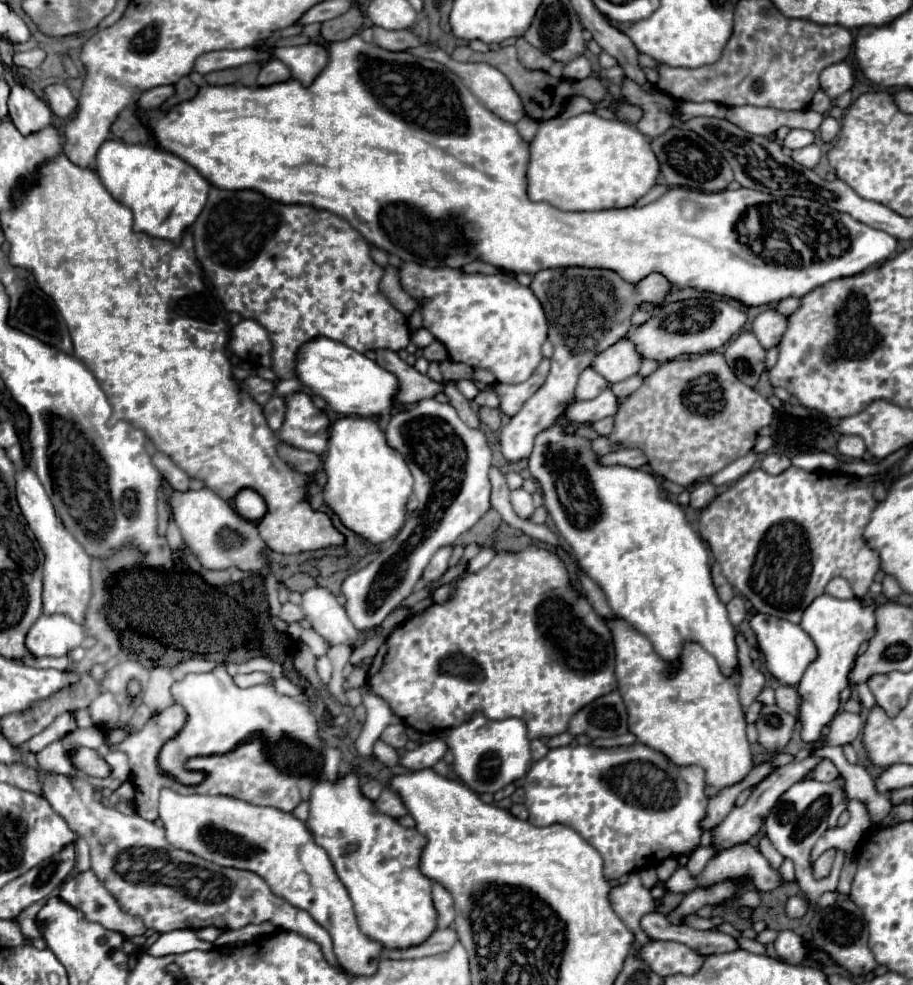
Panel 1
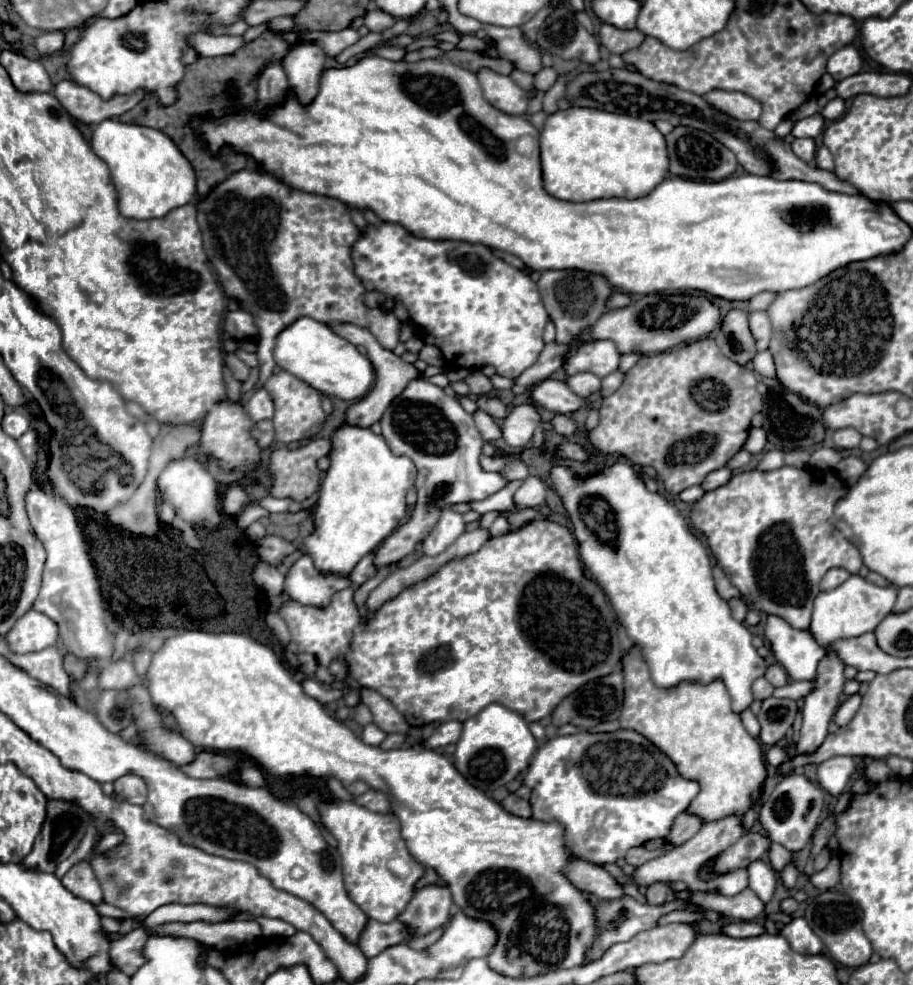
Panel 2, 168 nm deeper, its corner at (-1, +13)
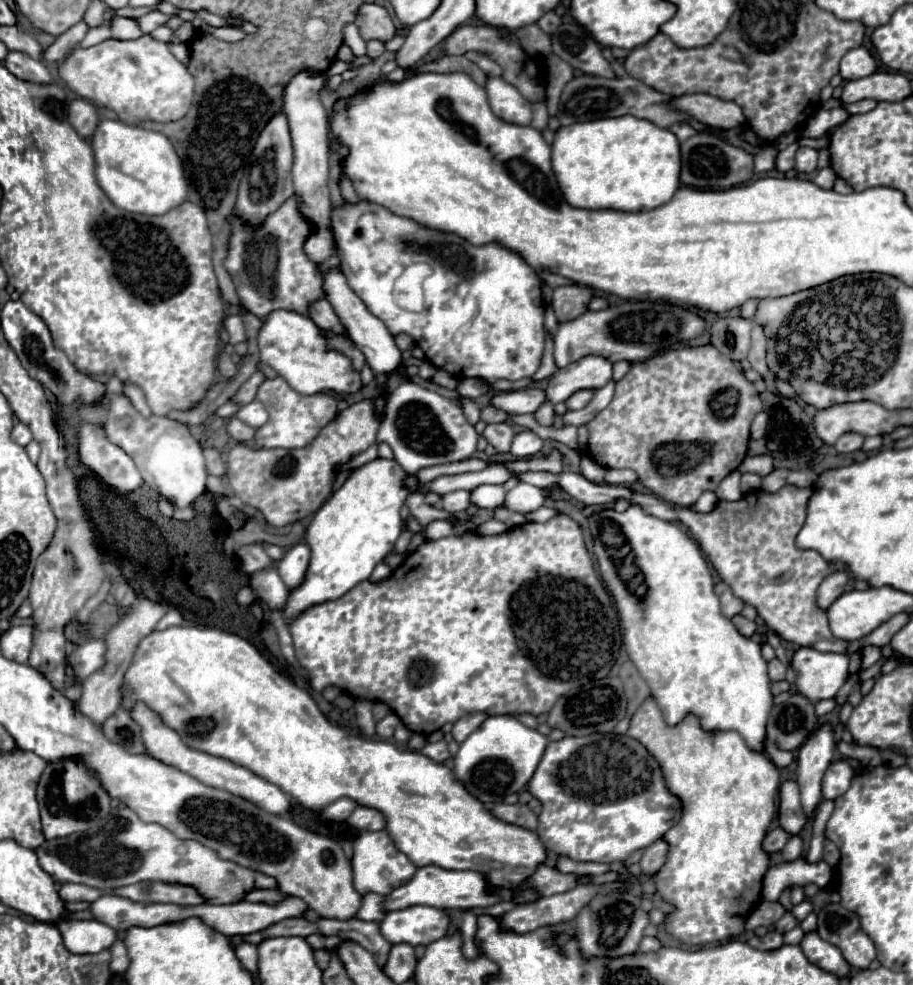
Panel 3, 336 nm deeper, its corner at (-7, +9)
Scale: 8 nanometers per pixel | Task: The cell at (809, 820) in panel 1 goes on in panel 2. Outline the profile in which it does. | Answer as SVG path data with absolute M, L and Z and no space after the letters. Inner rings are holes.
M797 774L785 776L775 786L775 790L767 798L767 802L761 806L759 820L761 820L763 828L767 830L767 836L773 842L779 842L785 848L797 852L807 844L807 840L811 838L811 834L815 832L815 828L817 828L817 824L821 820L823 806L825 806L823 798L825 798L825 792L821 790L819 784L813 784L805 776L797 776Z

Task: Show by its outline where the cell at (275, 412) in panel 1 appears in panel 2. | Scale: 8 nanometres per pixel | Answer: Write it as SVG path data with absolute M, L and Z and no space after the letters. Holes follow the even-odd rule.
M257 390L251 394L251 398L247 398L245 402L245 412L249 414L249 418L253 418L255 422L259 420L267 420L273 416L273 400L267 394L267 390Z

